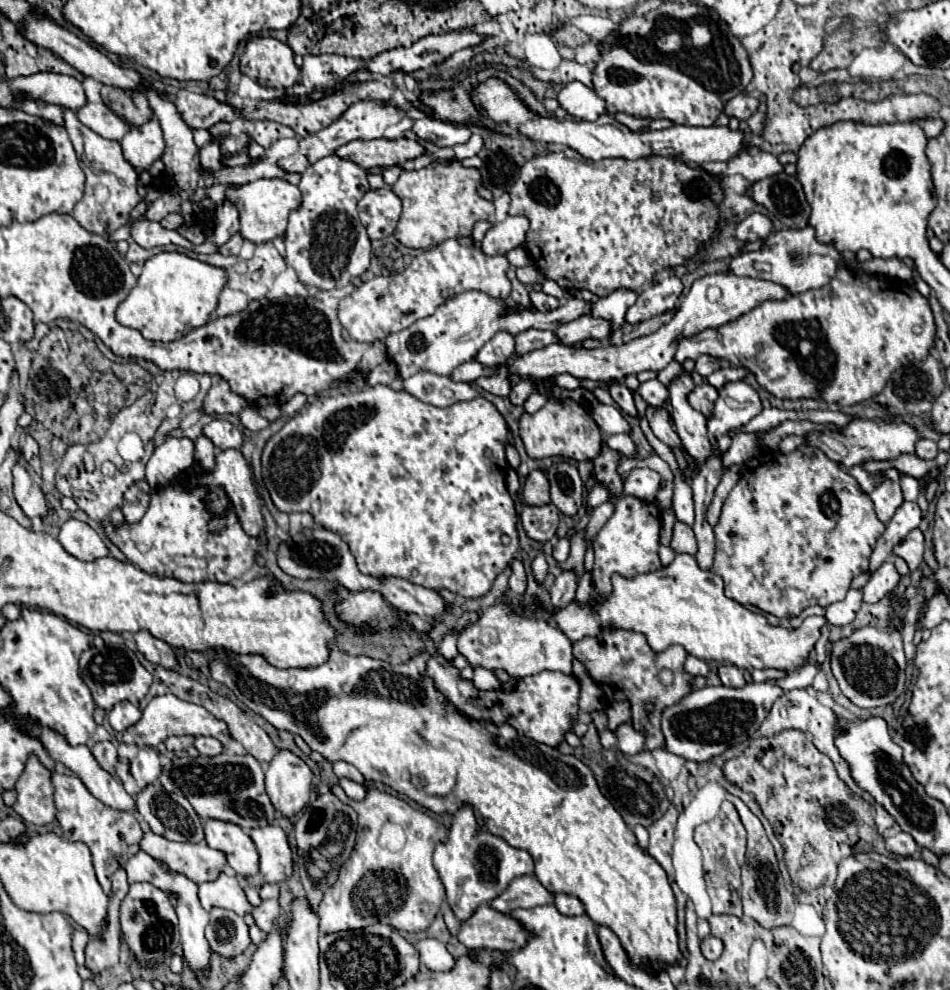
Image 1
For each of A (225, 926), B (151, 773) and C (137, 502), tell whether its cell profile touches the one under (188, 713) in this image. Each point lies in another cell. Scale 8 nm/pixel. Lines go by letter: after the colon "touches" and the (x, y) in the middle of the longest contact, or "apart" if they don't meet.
A: apart
B: touches (147, 745)
C: apart

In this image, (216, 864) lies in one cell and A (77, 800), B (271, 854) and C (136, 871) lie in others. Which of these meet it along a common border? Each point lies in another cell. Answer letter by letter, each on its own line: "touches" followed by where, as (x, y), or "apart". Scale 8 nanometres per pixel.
A: touches (142, 837)
B: apart
C: touches (169, 867)

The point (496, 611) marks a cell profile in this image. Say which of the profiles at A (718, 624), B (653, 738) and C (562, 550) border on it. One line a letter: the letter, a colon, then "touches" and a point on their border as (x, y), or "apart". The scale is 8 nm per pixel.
A: touches (558, 629)
B: touches (572, 651)
C: apart

